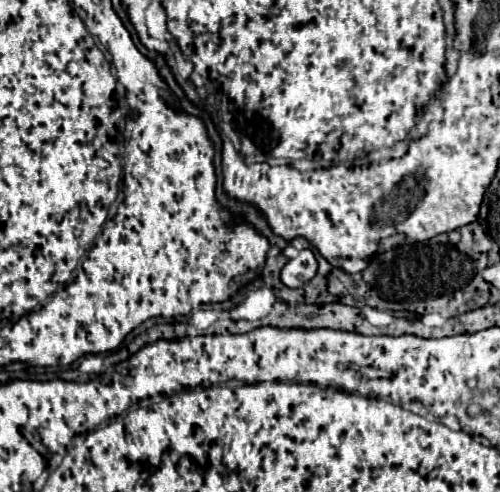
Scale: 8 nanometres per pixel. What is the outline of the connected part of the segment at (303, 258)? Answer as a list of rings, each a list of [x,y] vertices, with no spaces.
[[[305,249],[295,259],[287,261],[287,265],[281,269],[281,283],[285,287],[297,289],[297,287],[305,285],[309,279],[313,279],[315,273],[317,273],[317,261],[315,261],[313,253],[309,249]]]

